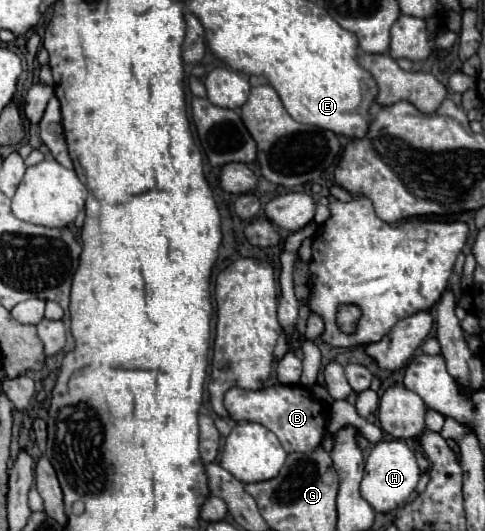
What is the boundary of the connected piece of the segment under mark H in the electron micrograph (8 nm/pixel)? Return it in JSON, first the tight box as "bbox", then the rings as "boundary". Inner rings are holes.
{"bbox":[360,439,420,513],"boundary":[[[390,439],[390,441],[380,441],[372,447],[366,467],[364,467],[364,479],[360,483],[360,493],[362,497],[380,513],[388,513],[396,509],[398,505],[406,503],[410,493],[416,489],[420,479],[420,467],[416,463],[414,451],[400,439]]]}

